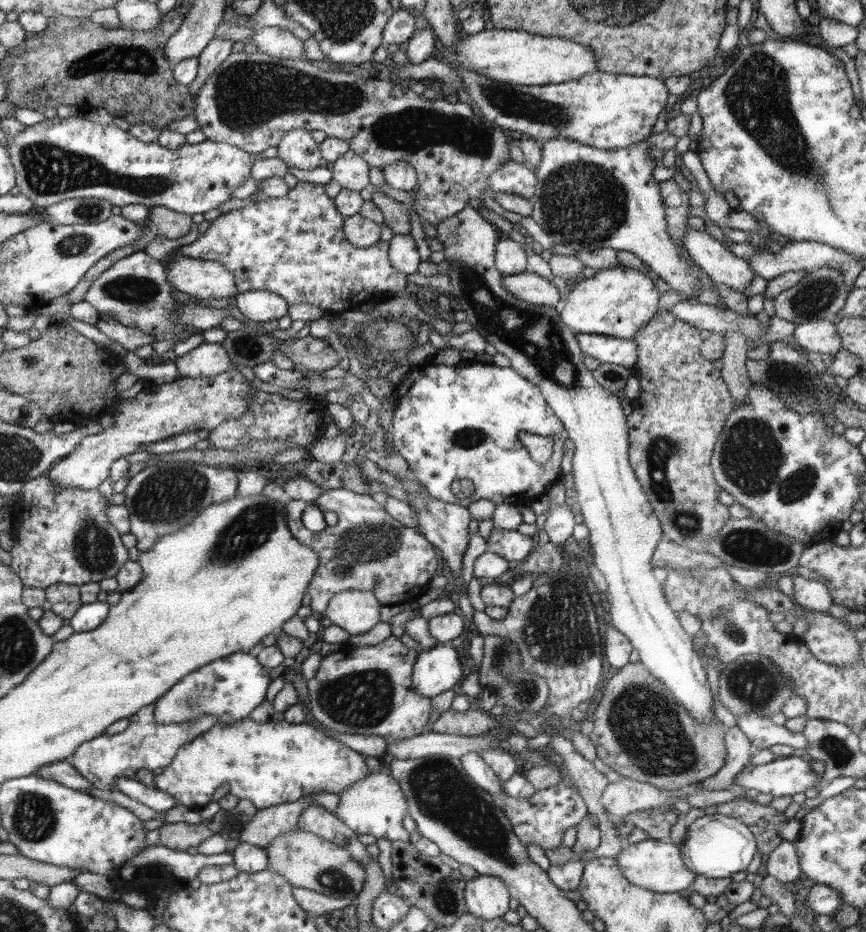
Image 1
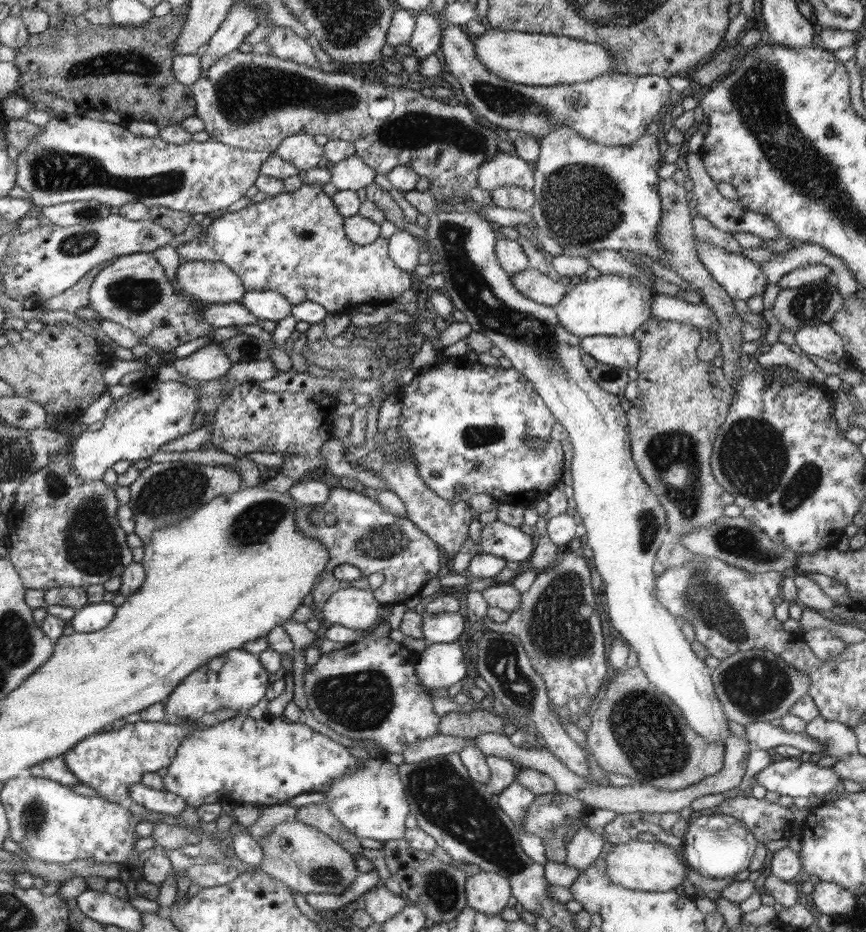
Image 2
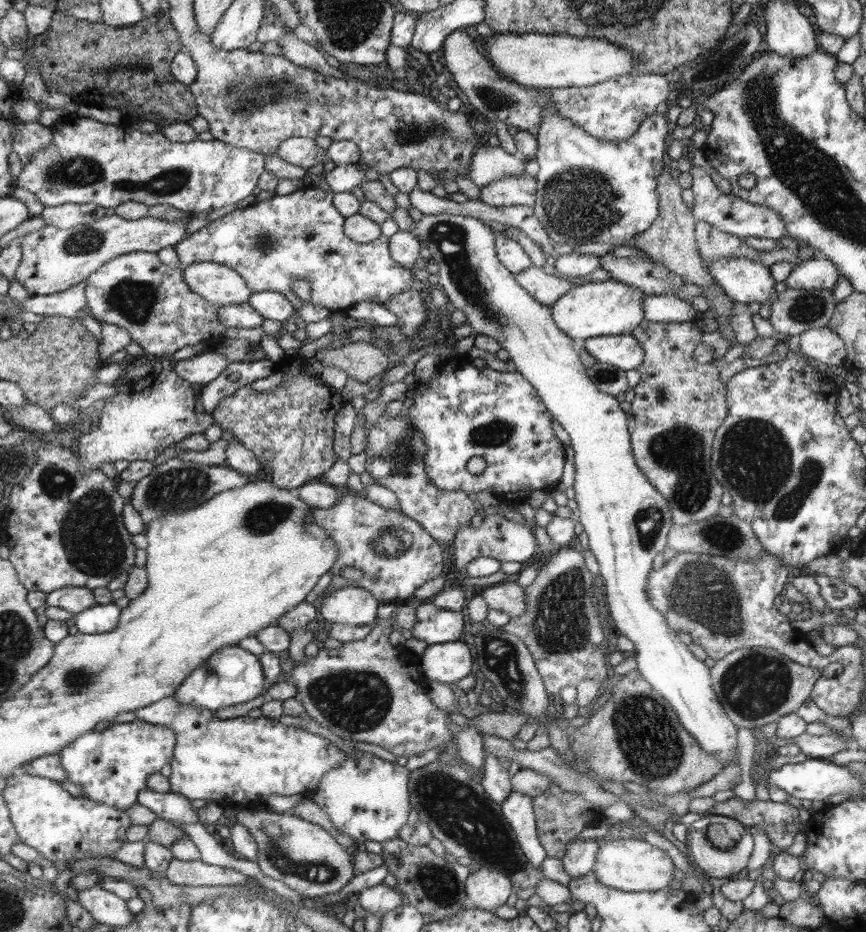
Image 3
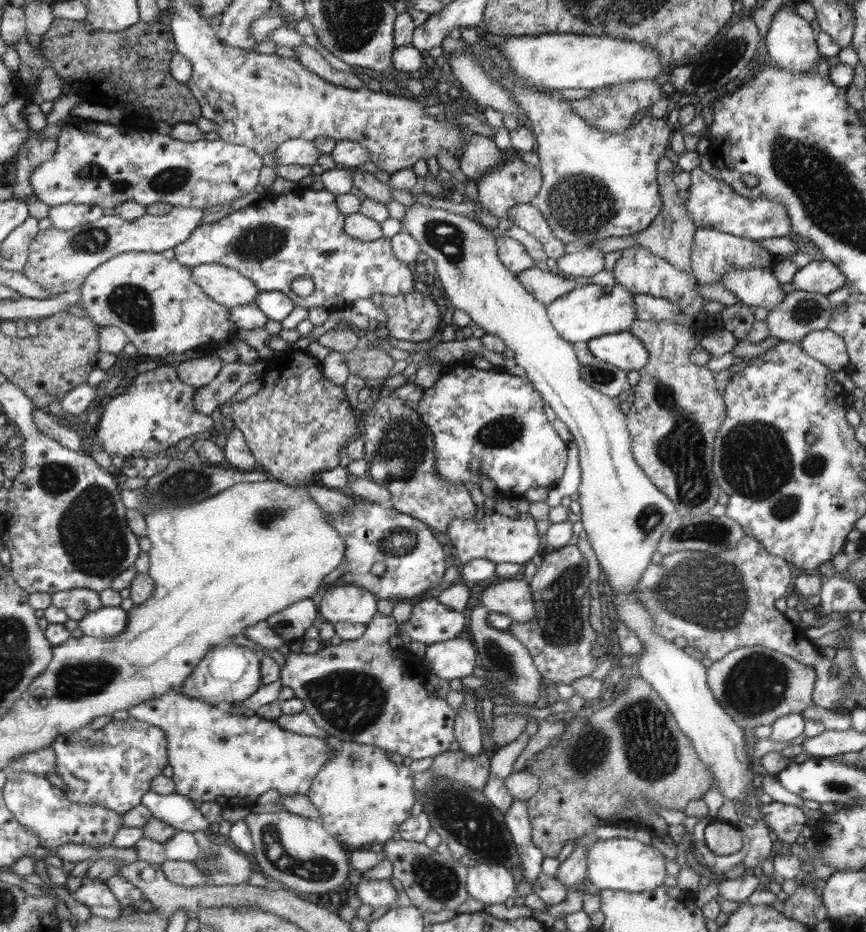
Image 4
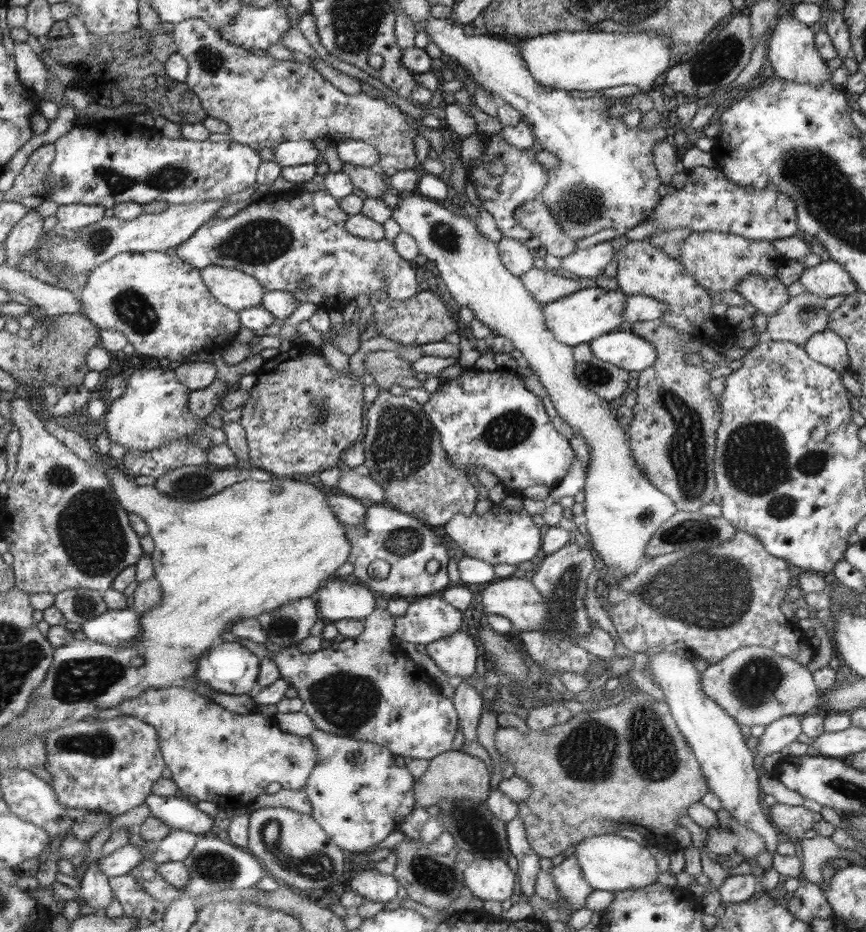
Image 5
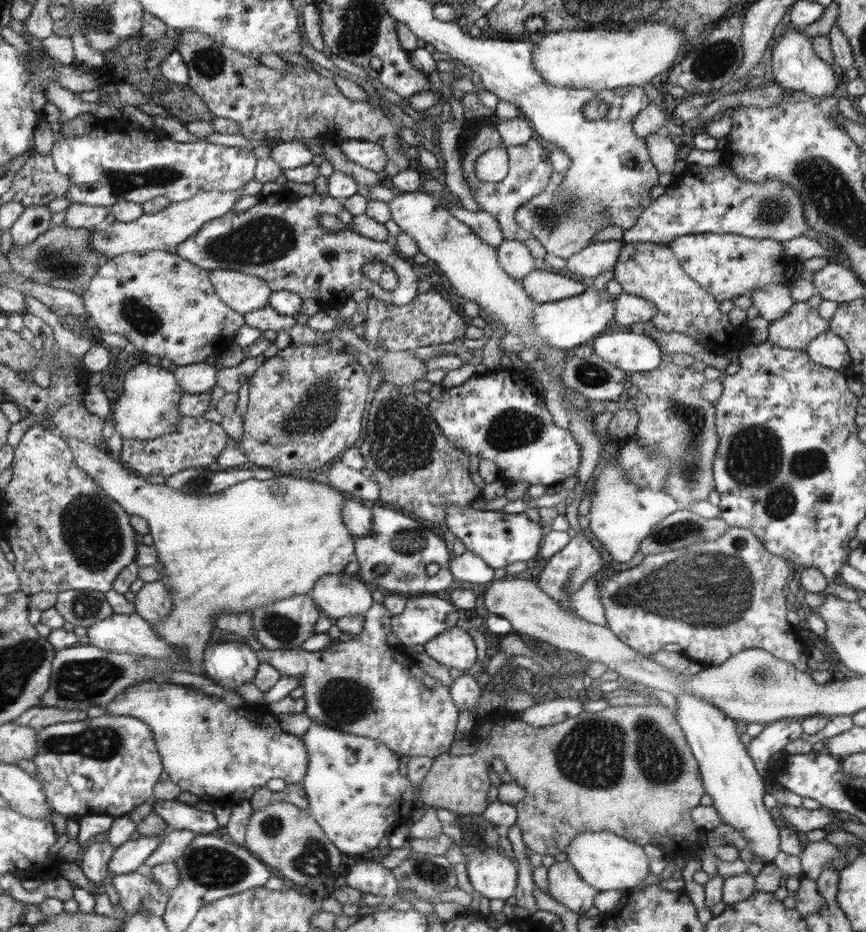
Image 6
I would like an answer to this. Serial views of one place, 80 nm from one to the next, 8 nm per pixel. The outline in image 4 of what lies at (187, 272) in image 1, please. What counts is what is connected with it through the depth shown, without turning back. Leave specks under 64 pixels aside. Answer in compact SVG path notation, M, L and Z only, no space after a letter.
M221 264L191 267L191 279L212 300L228 309L254 303L260 292L255 281Z

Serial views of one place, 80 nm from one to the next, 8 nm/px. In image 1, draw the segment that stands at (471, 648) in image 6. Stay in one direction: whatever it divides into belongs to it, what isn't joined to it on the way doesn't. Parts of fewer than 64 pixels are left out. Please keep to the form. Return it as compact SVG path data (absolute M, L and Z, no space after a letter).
M442 644L420 652L412 676L414 687L430 699L450 690L454 684L460 682L460 678L462 666L458 660L458 652L452 646Z

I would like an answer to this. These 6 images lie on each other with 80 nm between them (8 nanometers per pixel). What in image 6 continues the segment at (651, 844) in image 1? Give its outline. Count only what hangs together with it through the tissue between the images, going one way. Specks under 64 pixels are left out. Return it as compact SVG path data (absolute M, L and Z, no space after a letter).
M585 832L571 840L566 850L566 862L587 882L592 888L599 891L634 889L634 886L642 884L648 874L648 856L644 852L643 845L637 845L635 841L618 836L610 832Z

